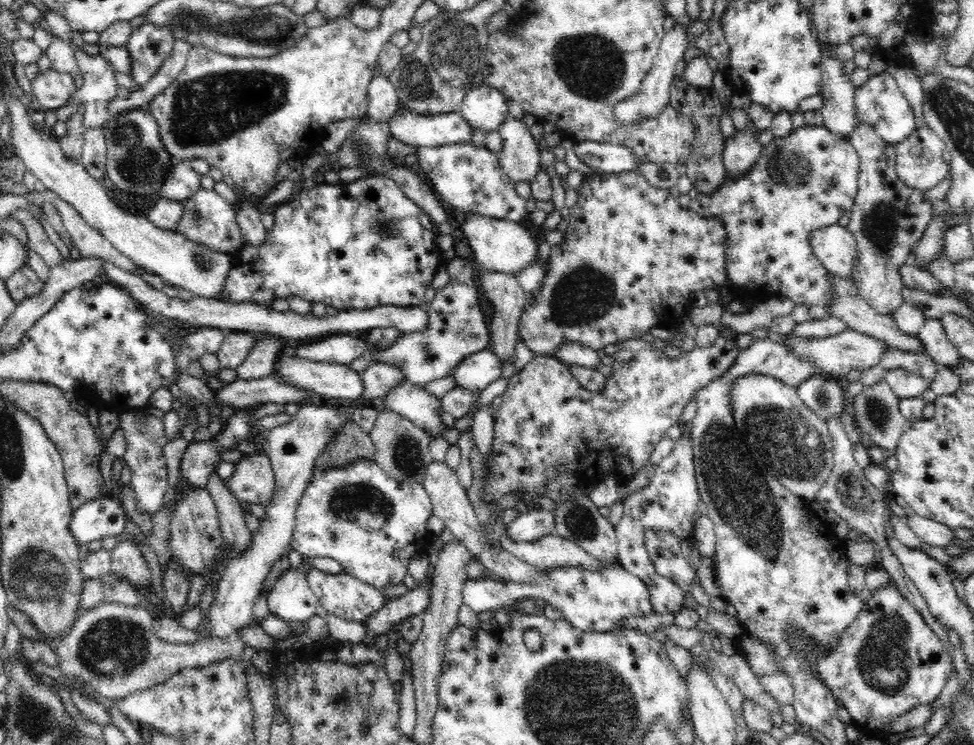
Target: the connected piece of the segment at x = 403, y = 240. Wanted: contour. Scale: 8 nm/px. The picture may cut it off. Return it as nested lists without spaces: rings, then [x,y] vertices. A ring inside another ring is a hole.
[[[367,175],[349,183],[321,182],[309,190],[295,190],[290,200],[279,204],[274,226],[266,240],[256,246],[242,246],[233,256],[233,268],[226,276],[222,300],[254,302],[271,307],[274,300],[294,295],[308,304],[322,302],[340,309],[368,310],[386,305],[411,307],[424,302],[424,292],[444,263],[436,238],[440,228],[420,205],[404,194],[398,183],[384,175]]]

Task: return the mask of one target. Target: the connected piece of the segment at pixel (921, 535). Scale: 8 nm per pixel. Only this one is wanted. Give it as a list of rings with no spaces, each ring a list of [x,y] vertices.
[[[908,511],[908,516],[902,518],[905,518],[905,522],[920,541],[928,543],[934,548],[945,549],[947,546],[953,545],[953,540],[956,539],[954,530],[940,522],[926,519],[910,511]]]

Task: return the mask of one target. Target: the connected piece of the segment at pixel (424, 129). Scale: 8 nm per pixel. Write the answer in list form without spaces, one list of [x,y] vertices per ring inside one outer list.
[[[398,101],[397,109],[387,130],[398,142],[434,148],[471,141],[473,128],[459,113],[421,116],[409,110],[402,101]]]

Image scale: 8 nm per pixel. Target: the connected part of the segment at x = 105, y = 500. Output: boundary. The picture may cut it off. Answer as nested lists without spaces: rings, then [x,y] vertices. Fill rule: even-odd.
[[[103,496],[88,500],[73,512],[70,529],[80,545],[102,541],[125,532],[127,513],[119,500]]]

